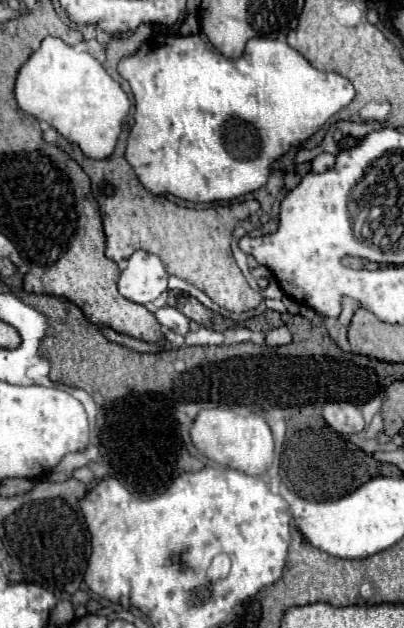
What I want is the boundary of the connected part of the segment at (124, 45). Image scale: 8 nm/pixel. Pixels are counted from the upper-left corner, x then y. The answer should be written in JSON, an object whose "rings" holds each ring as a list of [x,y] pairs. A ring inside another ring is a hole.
{"rings":[[[139,25],[135,33],[131,33],[129,37],[113,37],[107,45],[107,63],[105,63],[105,69],[107,73],[125,89],[125,93],[131,97],[131,91],[127,87],[127,83],[121,79],[121,75],[117,73],[117,63],[123,59],[123,57],[129,57],[129,55],[135,55],[137,49],[149,39],[151,35],[151,25]]]}

